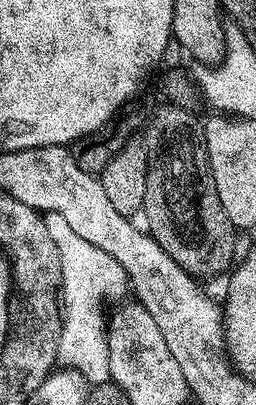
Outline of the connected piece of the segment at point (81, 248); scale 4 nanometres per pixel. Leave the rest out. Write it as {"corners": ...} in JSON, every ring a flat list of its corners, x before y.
{"corners":[[53,212,43,213,44,221,46,222,46,230,50,231,52,237,55,237,56,243,60,247,60,252,64,255,64,280,67,283,67,306,68,306,68,326,64,331,64,341,63,347,60,350,60,355,58,357,59,363,64,365,67,368,73,368,76,372,81,372,82,375,86,377,89,382,89,385,98,386,96,384,108,384,110,377,108,374,108,332,106,329,106,312,103,312,102,308,104,306,104,295,108,292,108,287,115,282,116,279,121,279,122,273,118,262,114,262,114,258,110,258,110,254,106,254,102,250,98,250,98,246,90,246,90,242,86,242,82,238,78,238,74,234,74,230,70,230,70,226,66,226,66,218,62,218,62,214,54,214]]}

